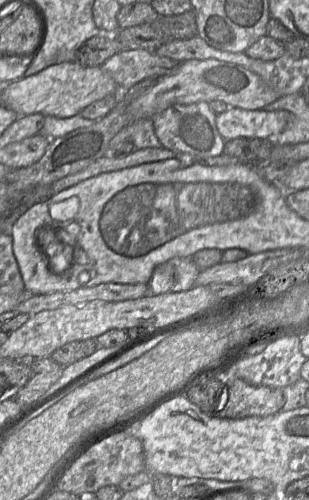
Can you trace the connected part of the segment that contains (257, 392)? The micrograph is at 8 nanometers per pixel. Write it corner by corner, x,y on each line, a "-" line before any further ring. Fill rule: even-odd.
233,373
216,376
222,382
222,393
211,417
242,419
267,417
282,411
284,396
282,388
254,386

